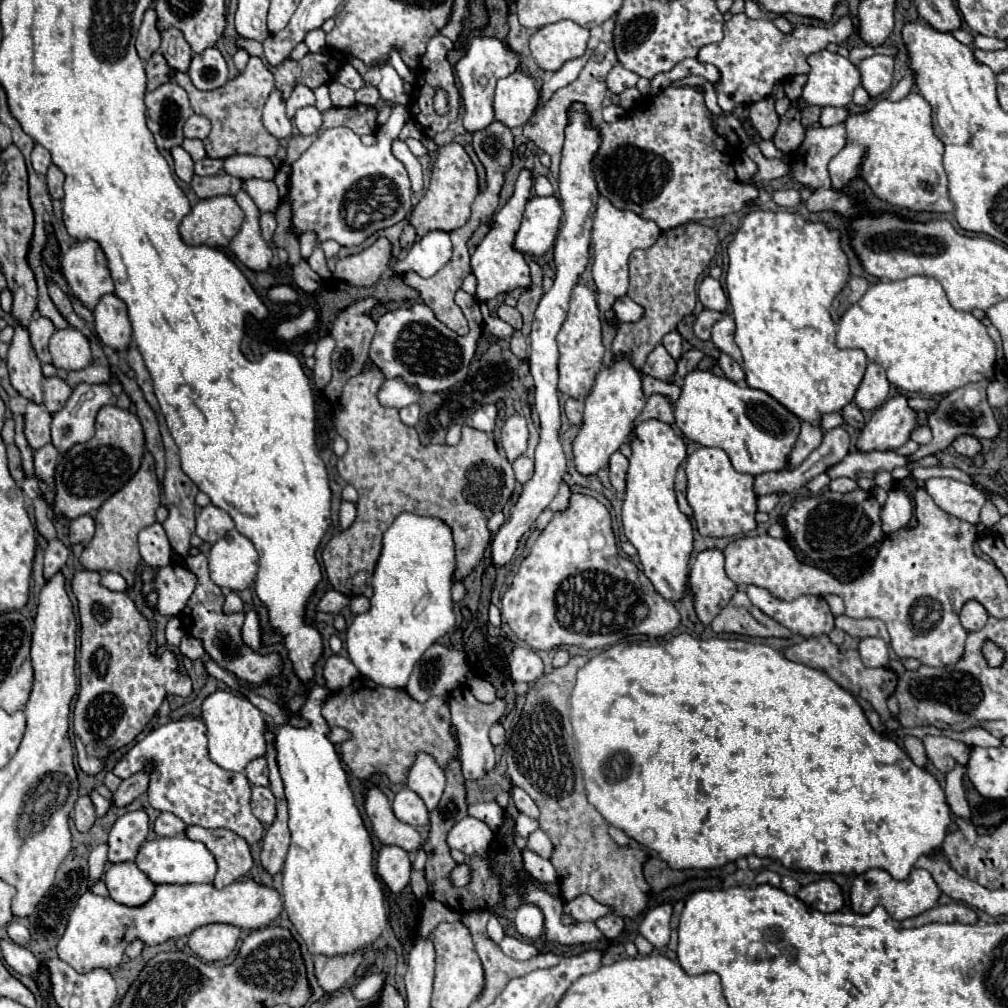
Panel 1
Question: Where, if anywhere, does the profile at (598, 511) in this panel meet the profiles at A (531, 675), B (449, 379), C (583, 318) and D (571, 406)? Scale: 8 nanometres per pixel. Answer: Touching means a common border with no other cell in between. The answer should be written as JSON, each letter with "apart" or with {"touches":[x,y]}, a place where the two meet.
{"A":{"touches":[531,648]},"B":"apart","C":"apart","D":"apart"}

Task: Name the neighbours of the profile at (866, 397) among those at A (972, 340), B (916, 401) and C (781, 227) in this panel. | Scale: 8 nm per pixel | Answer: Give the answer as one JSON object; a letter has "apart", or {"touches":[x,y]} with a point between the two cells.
{"A":{"touches":[883,368]},"B":"apart","C":{"touches":[860,382]}}

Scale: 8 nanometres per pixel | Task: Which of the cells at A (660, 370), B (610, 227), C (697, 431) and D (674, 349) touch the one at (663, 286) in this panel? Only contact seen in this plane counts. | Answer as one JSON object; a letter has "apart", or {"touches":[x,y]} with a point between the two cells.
{"A":{"touches":[647,356]},"B":{"touches":[629,257]},"C":"apart","D":{"touches":[666,334]}}

